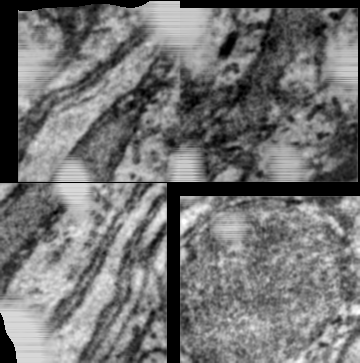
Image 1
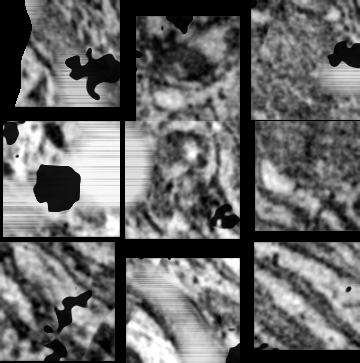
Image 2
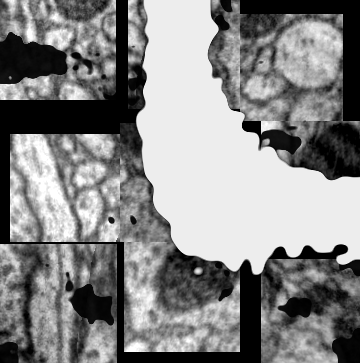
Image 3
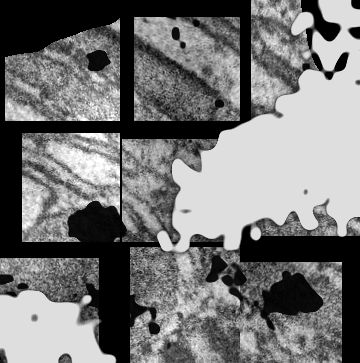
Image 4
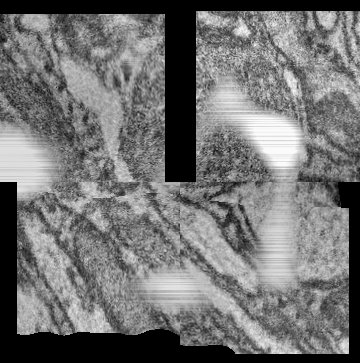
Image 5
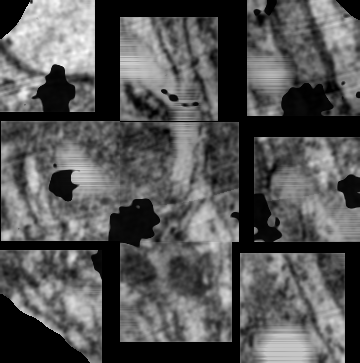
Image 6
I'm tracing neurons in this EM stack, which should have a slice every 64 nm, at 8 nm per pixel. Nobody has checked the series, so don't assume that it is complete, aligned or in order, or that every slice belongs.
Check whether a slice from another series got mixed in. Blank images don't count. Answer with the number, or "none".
3

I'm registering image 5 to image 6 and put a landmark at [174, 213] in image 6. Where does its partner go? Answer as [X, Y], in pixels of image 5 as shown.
[140, 114]

